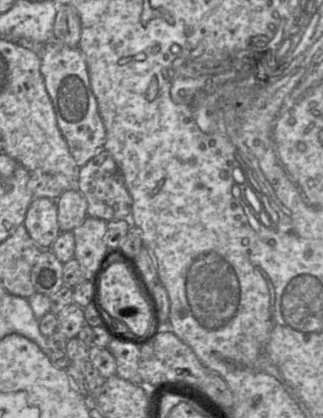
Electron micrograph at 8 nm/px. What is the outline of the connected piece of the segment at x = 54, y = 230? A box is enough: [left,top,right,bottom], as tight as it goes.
[23,198,61,249]

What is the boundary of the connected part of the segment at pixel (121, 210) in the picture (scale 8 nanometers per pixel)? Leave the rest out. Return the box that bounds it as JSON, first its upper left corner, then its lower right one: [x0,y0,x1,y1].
[77,149,132,222]

